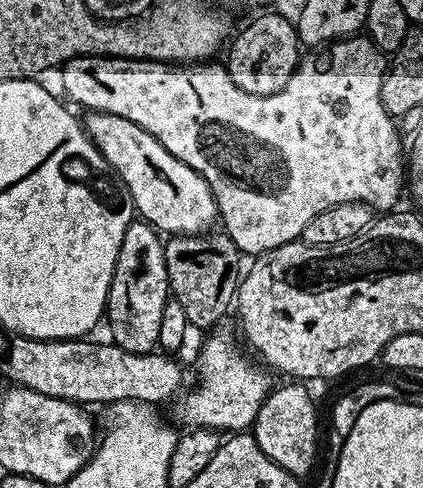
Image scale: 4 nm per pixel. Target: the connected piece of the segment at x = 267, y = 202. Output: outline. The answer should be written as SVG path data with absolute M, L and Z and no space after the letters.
M349 37L338 39L319 49L312 49L301 58L300 64L294 69L290 81L278 93L270 93L270 97L258 97L254 93L246 93L230 81L227 66L216 64L216 61L201 61L195 65L173 65L158 63L154 59L109 59L106 55L80 55L63 64L59 72L64 82L64 91L88 111L105 111L114 113L114 117L126 117L126 121L134 121L146 133L150 133L178 161L186 161L190 169L194 169L210 185L212 195L216 199L216 209L219 222L224 222L223 230L234 241L234 245L245 256L259 257L267 251L278 249L287 243L295 243L300 239L302 229L306 229L309 221L314 221L318 213L326 213L331 207L342 207L354 203L362 203L376 213L388 213L397 206L400 194L406 191L406 155L400 152L401 132L393 116L386 113L382 105L382 81L386 70L385 52L379 51L372 40L367 37Z

